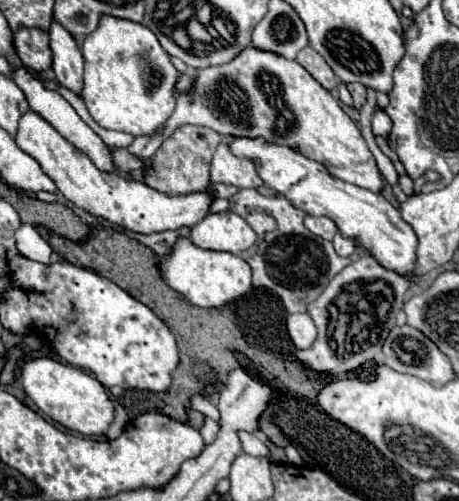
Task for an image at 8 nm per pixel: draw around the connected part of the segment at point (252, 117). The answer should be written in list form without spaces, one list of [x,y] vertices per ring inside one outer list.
[[[249,45],[225,65],[195,69],[193,79],[193,89],[187,91],[187,95],[179,93],[177,107],[171,119],[167,119],[163,133],[135,137],[135,141],[127,147],[129,153],[141,159],[151,159],[175,127],[201,125],[223,137],[261,137],[269,143],[283,143],[285,147],[319,161],[331,175],[347,183],[373,193],[381,191],[383,179],[363,135],[341,109],[339,101],[335,101],[333,95],[297,61],[283,59],[273,51],[259,51]]]

